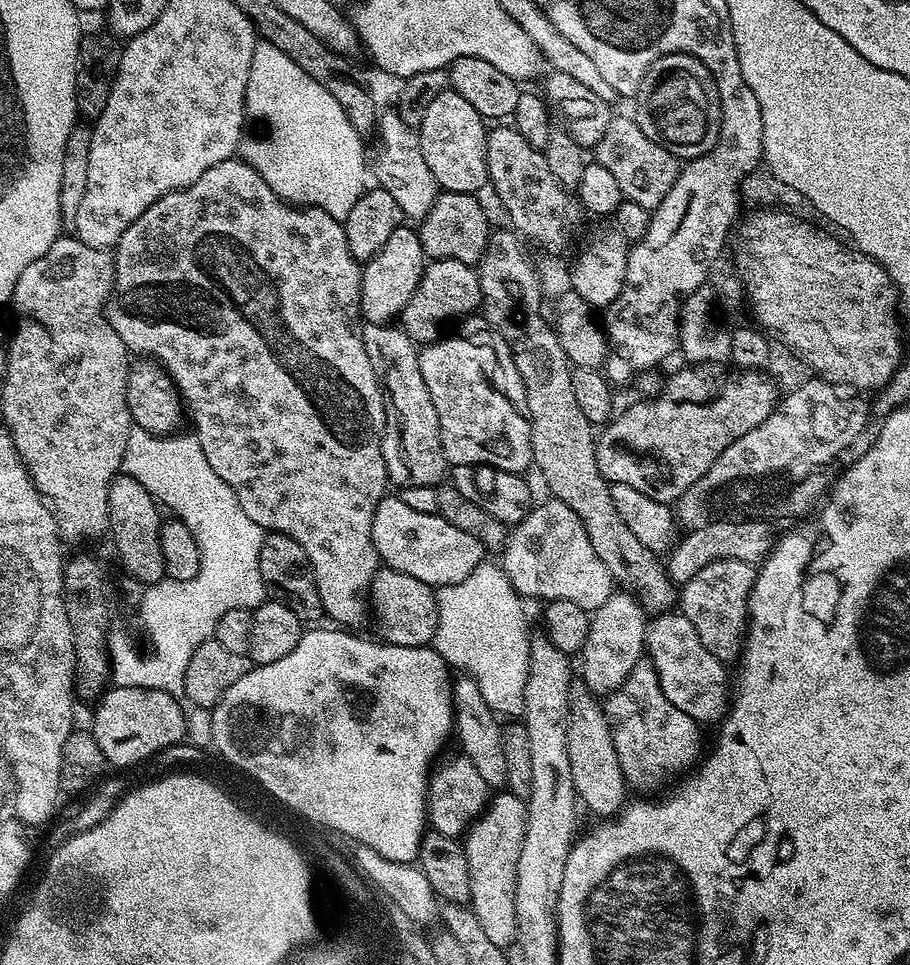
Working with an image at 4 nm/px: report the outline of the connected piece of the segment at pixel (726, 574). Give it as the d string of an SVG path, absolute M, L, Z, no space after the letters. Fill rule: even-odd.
M714 560L708 566L702 566L702 570L679 589L680 615L690 618L690 626L694 626L698 638L702 638L702 646L721 662L735 661L739 657L748 627L748 599L756 574L757 569L746 562Z

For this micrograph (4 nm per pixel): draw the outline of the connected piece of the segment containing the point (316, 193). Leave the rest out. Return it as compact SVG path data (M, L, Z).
M260 42L257 43L254 50L254 58L250 62L250 78L246 82L244 111L247 119L251 123L253 120L260 127L260 133L257 136L248 134L241 139L238 149L239 159L248 163L263 178L266 186L270 186L272 193L285 200L287 204L306 208L321 208L326 210L326 214L330 214L334 219L343 222L346 214L350 214L350 210L354 210L354 202L358 202L358 198L362 198L362 194L366 190L366 183L364 184L366 160L364 164L364 144L360 141L363 140L362 134L358 130L354 130L354 126L350 126L350 118L346 118L346 110L342 110L342 106L338 106L338 101L334 99L334 94L330 94L330 90L322 90L322 86L318 86L318 82L314 82L314 78L310 78L310 74L306 74L306 70L302 70L302 66L294 66L294 62L290 62L290 58L286 58L286 54L282 54L282 50L278 50L278 46Z

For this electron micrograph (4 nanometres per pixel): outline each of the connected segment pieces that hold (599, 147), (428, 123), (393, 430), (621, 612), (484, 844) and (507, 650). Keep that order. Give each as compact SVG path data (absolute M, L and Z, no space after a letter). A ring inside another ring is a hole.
M613 115L612 121L606 126L606 134L598 138L594 149L595 163L606 166L610 175L618 182L626 200L638 202L638 206L654 210L670 194L670 186L680 177L681 161L670 150L658 146L637 126L631 115Z
M446 90L426 106L418 135L422 158L430 166L437 185L445 192L479 193L480 187L488 184L488 167L486 166L486 142L489 129L483 116L462 98L462 94Z
M365 323L360 328L360 337L370 362L376 367L376 377L384 399L382 458L386 462L389 481L400 488L439 485L450 465L444 459L438 414L434 410L430 390L426 390L426 381L422 378L417 344L395 323Z
M627 590L613 591L612 596L591 613L586 640L578 653L578 672L597 697L604 698L608 693L618 690L630 670L641 661L645 651L645 631L646 613L636 597Z
M500 790L489 799L485 809L468 826L463 837L464 853L470 870L470 907L490 942L507 949L516 938L516 871L522 838L526 838L527 803L514 793Z
M499 563L479 564L474 574L439 589L438 630L434 647L453 669L467 674L478 682L486 706L504 718L524 715L524 691L530 662L530 631L524 617L522 597L508 581Z

